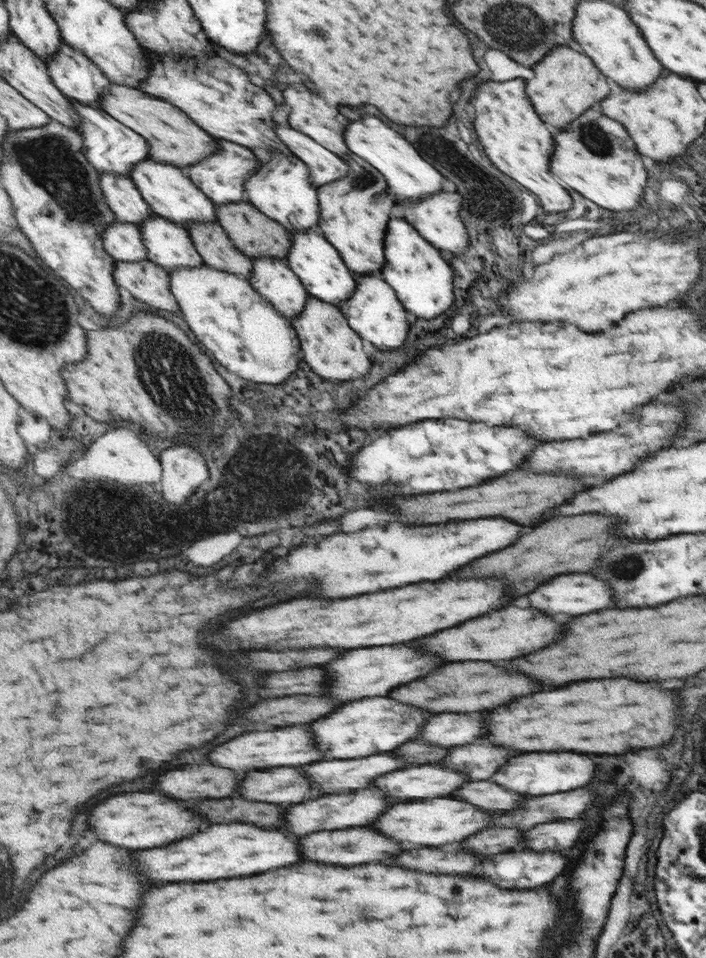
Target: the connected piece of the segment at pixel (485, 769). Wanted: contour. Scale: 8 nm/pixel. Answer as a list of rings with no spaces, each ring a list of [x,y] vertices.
[[[469,744],[451,748],[443,766],[457,766],[457,770],[465,770],[473,780],[489,780],[489,776],[493,776],[513,756],[517,756],[517,752],[507,748]]]

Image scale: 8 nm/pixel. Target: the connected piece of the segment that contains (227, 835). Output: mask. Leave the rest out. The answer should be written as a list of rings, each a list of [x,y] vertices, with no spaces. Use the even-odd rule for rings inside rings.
[[[215,824],[205,832],[197,832],[181,842],[163,846],[161,850],[137,853],[139,871],[151,882],[209,882],[217,878],[241,878],[261,874],[273,868],[283,868],[301,862],[299,838],[277,830],[265,830],[247,824]]]

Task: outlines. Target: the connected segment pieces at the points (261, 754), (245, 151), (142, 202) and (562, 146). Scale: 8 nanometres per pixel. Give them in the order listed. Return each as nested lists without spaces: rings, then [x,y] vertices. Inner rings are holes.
[[[283,728],[275,732],[253,732],[237,736],[209,752],[213,764],[233,768],[233,770],[253,770],[253,768],[275,768],[275,766],[303,766],[321,760],[321,752],[315,750],[315,740],[309,730],[303,728]]]
[[[221,140],[221,150],[217,154],[205,158],[205,162],[199,162],[197,166],[189,166],[189,174],[193,174],[193,182],[205,190],[209,198],[217,204],[229,204],[229,202],[241,202],[245,200],[245,182],[253,176],[254,172],[261,170],[263,163],[259,162],[257,156],[251,152],[251,148],[241,146],[236,142]],[[247,178],[247,180],[245,180]]]
[[[100,173],[101,189],[121,222],[140,224],[156,216],[133,179],[124,174]]]
[[[599,110],[581,114],[581,118],[573,120],[557,134],[552,173],[584,198],[597,202],[603,208],[615,212],[633,210],[643,194],[647,176],[631,139],[619,122]]]

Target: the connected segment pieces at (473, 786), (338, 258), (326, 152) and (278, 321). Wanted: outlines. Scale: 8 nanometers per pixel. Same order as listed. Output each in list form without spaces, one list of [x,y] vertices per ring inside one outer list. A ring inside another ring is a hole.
[[[469,782],[469,786],[461,786],[455,796],[485,810],[515,810],[519,802],[523,802],[521,794],[509,792],[493,782]]]
[[[307,230],[304,233],[297,233],[293,236],[294,243],[289,249],[288,256],[285,258],[286,263],[296,271],[297,276],[304,283],[305,288],[311,297],[319,300],[330,302],[335,306],[341,306],[343,302],[349,300],[357,288],[357,275],[345,264],[344,258],[341,256],[340,250],[333,246],[332,242],[321,231]]]
[[[277,123],[276,131],[290,150],[308,164],[312,181],[318,188],[340,182],[351,172],[340,155],[314,141],[308,134],[295,130],[290,124]]]
[[[203,265],[197,269],[173,269],[170,272],[170,285],[188,327],[225,368],[229,368],[245,380],[263,384],[281,384],[297,370],[299,358],[295,356],[295,350],[299,350],[300,337],[296,327],[291,326],[291,320],[285,318],[285,315],[277,312],[277,308],[269,299],[256,291],[249,279],[245,280],[239,278],[238,274]]]

